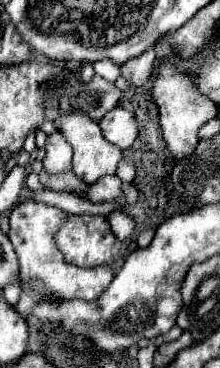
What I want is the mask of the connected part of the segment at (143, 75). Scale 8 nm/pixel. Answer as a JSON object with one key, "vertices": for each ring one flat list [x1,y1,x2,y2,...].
{"vertices":[[148,48,142,56,132,58,128,64,120,68,122,78,126,78,132,86,144,86,154,74,154,60,156,60,156,52,154,48]]}

